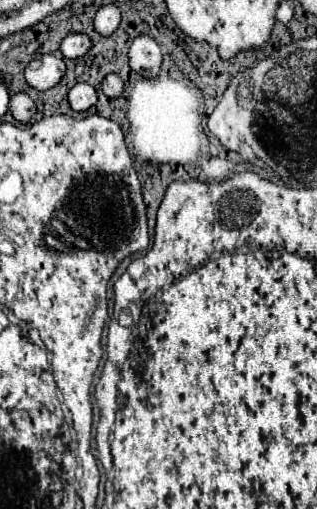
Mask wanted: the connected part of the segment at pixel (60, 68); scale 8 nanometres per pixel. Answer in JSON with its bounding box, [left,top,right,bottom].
[25,55,65,91]

